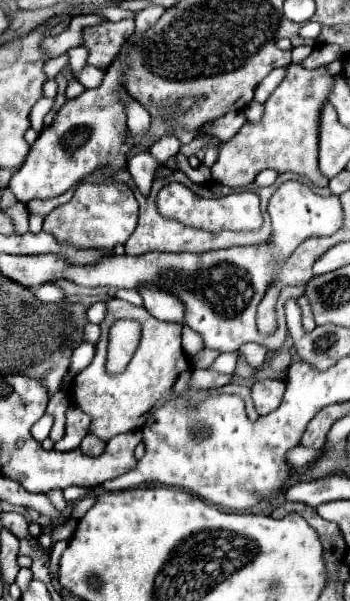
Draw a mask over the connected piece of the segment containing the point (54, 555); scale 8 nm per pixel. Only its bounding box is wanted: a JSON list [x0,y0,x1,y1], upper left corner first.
[48,541,68,579]

